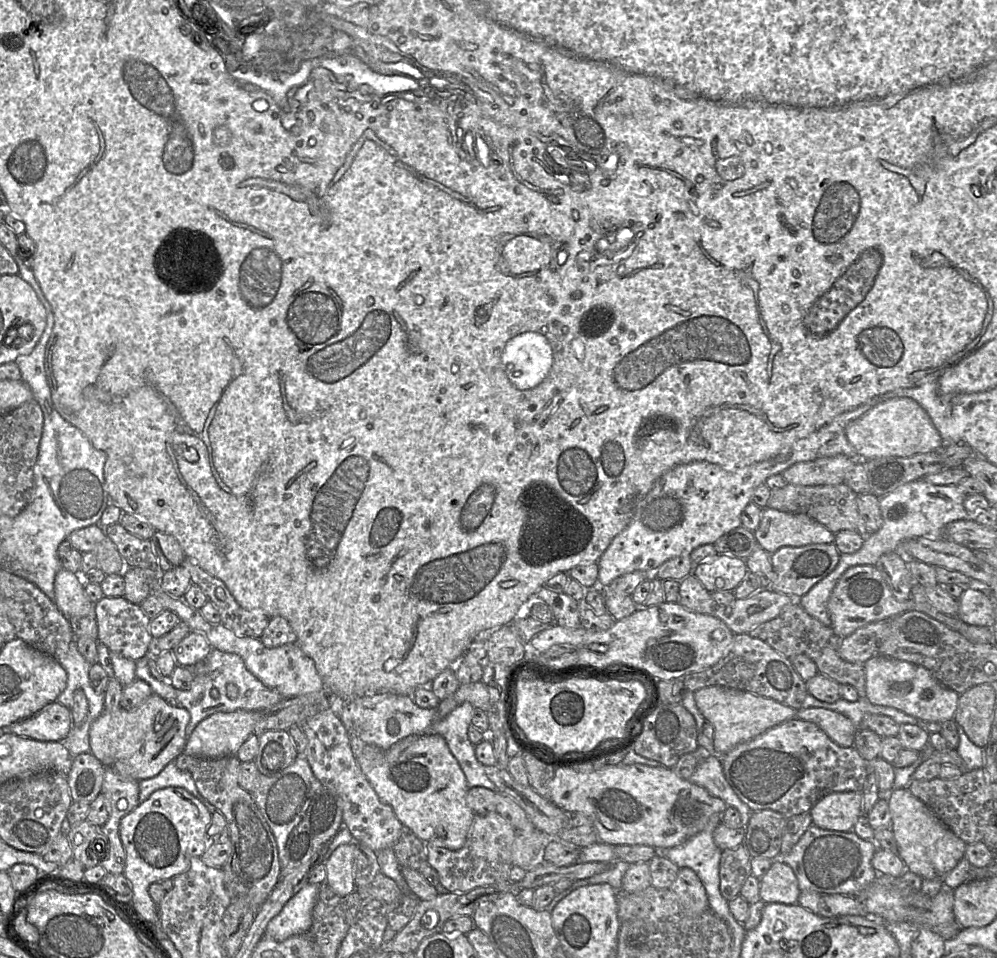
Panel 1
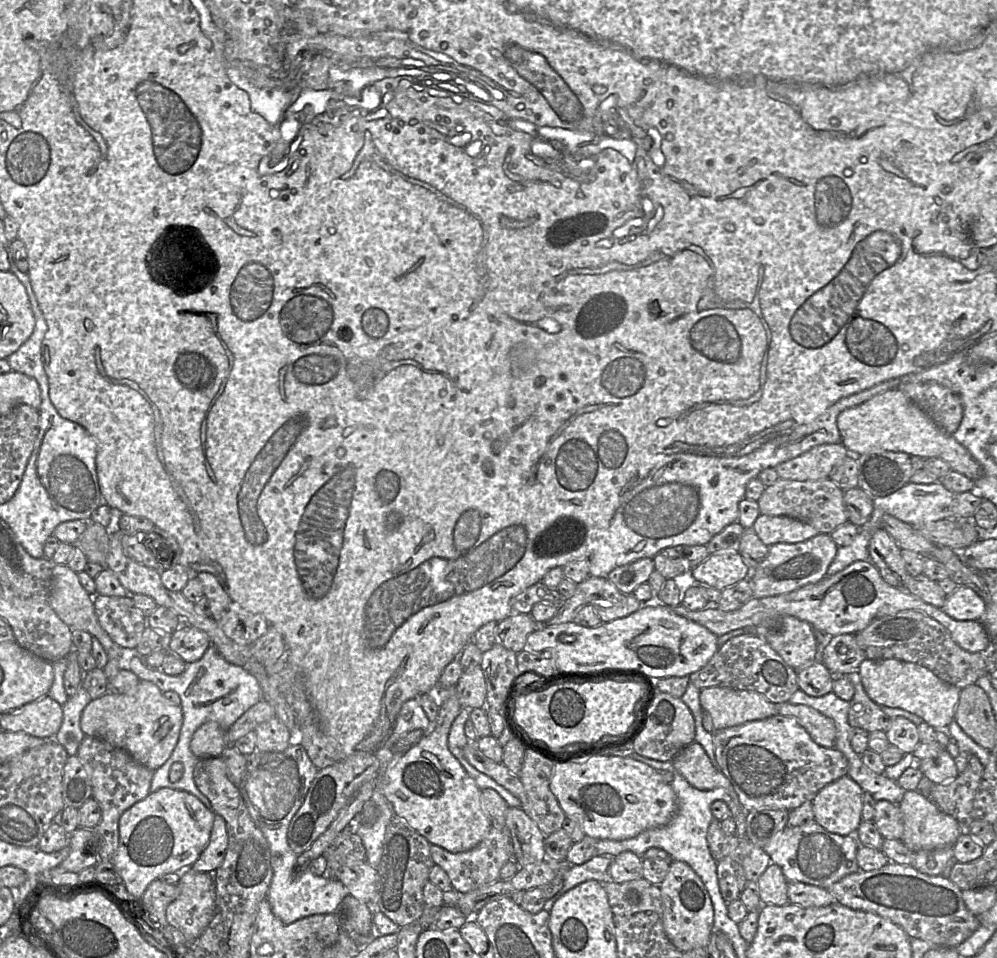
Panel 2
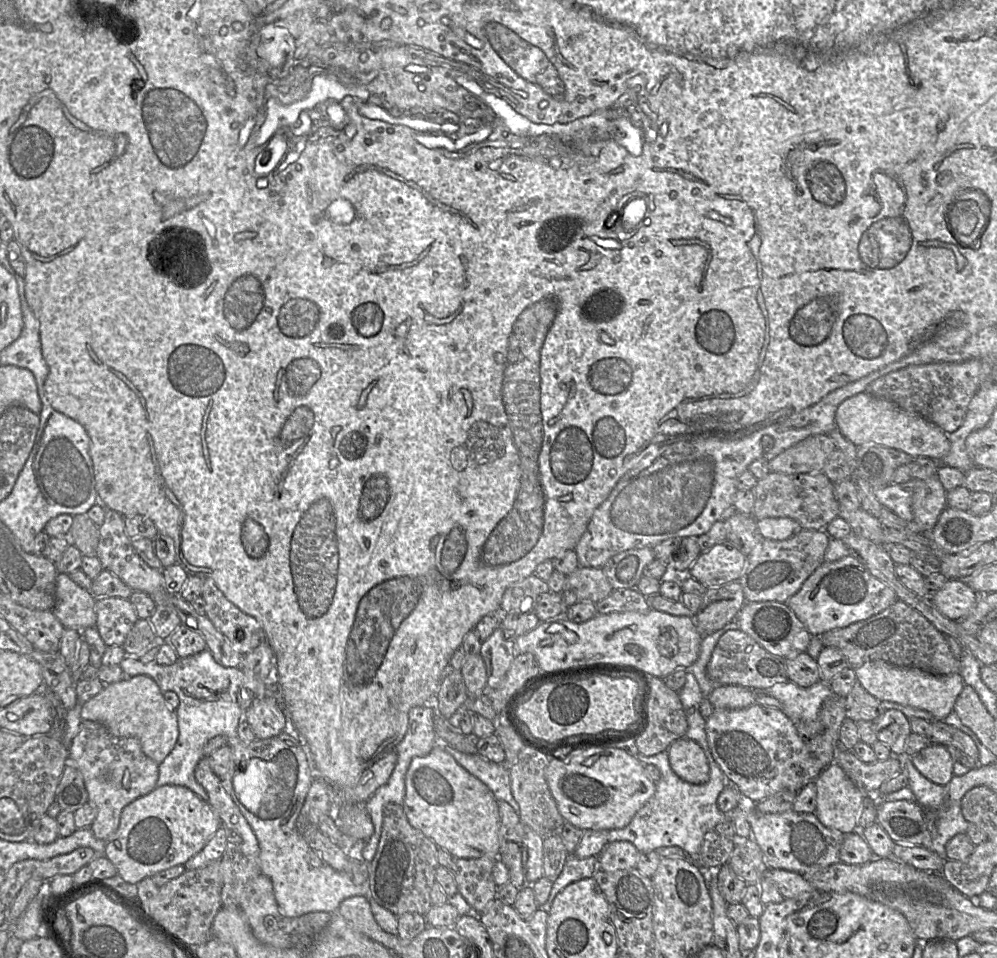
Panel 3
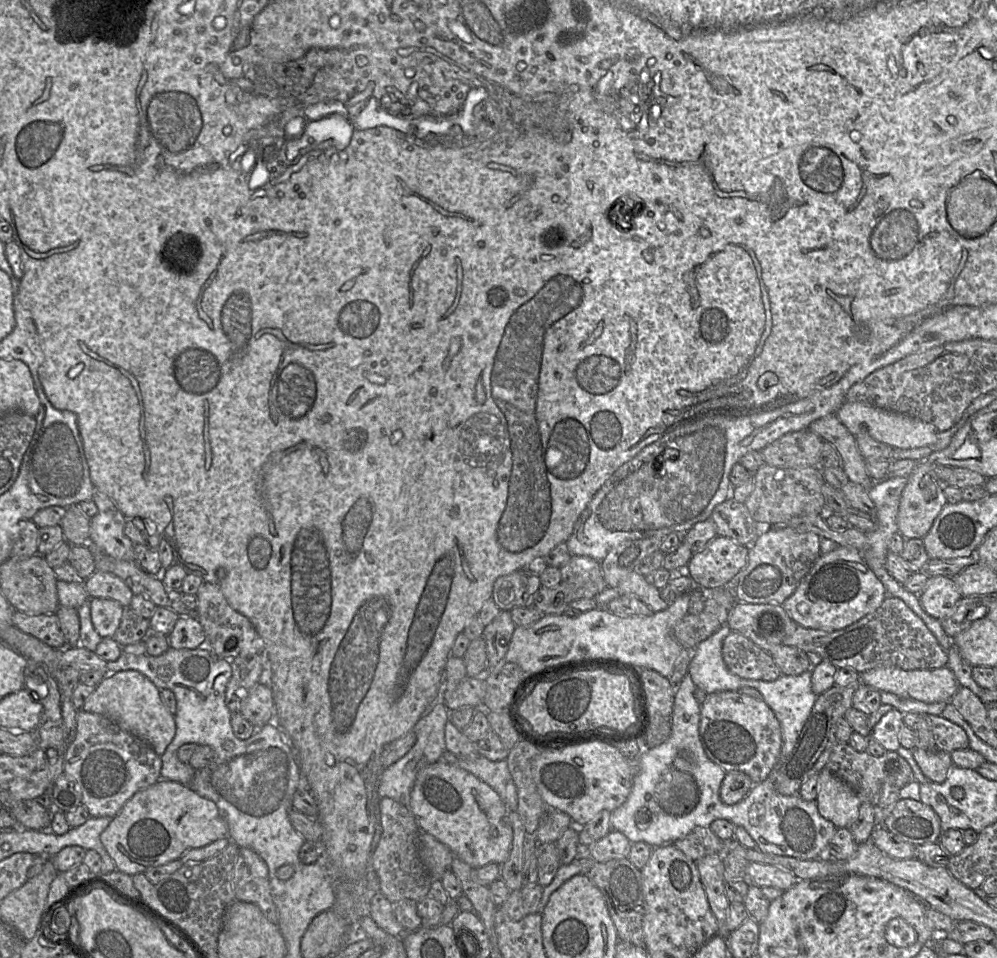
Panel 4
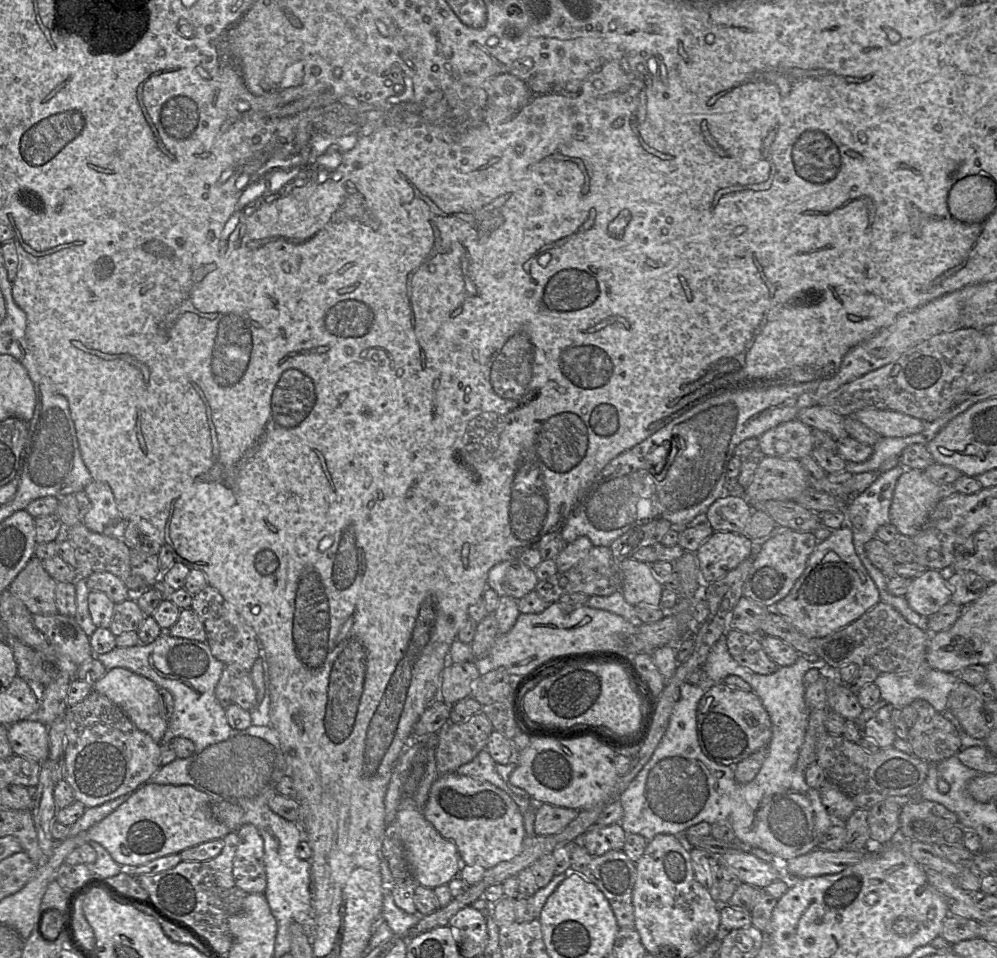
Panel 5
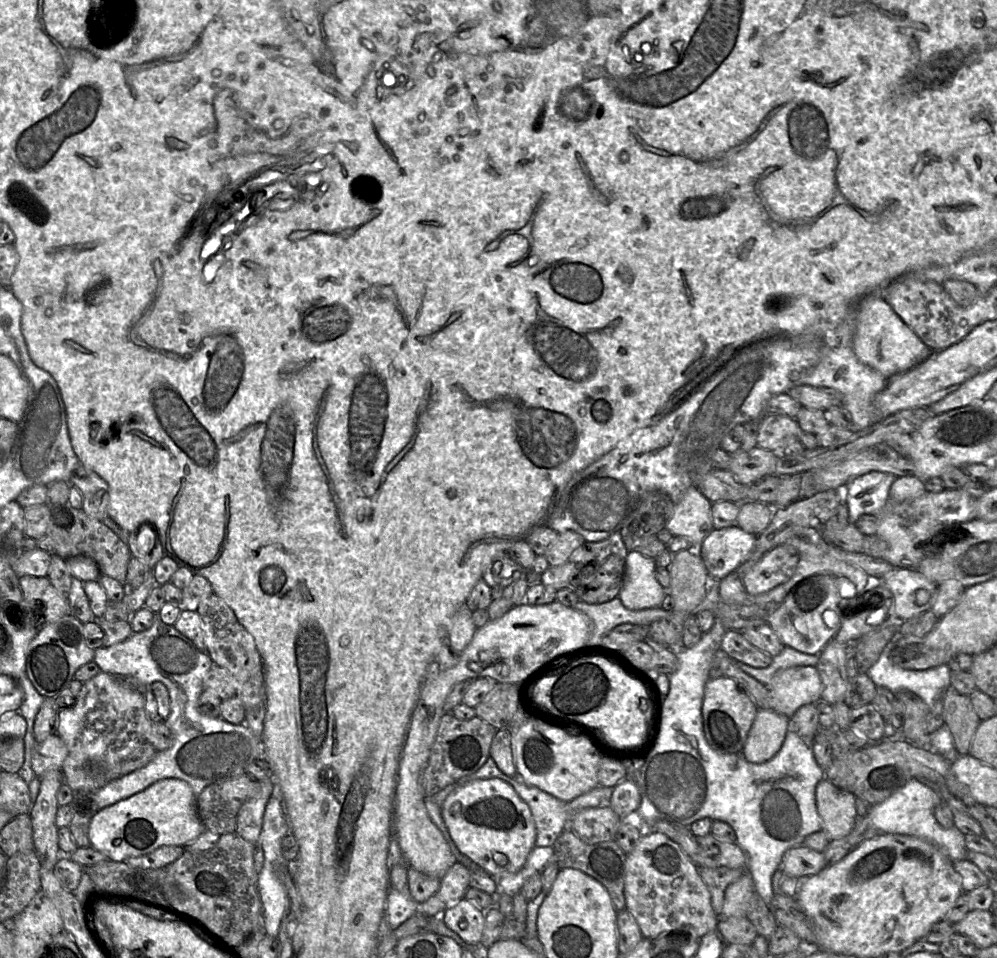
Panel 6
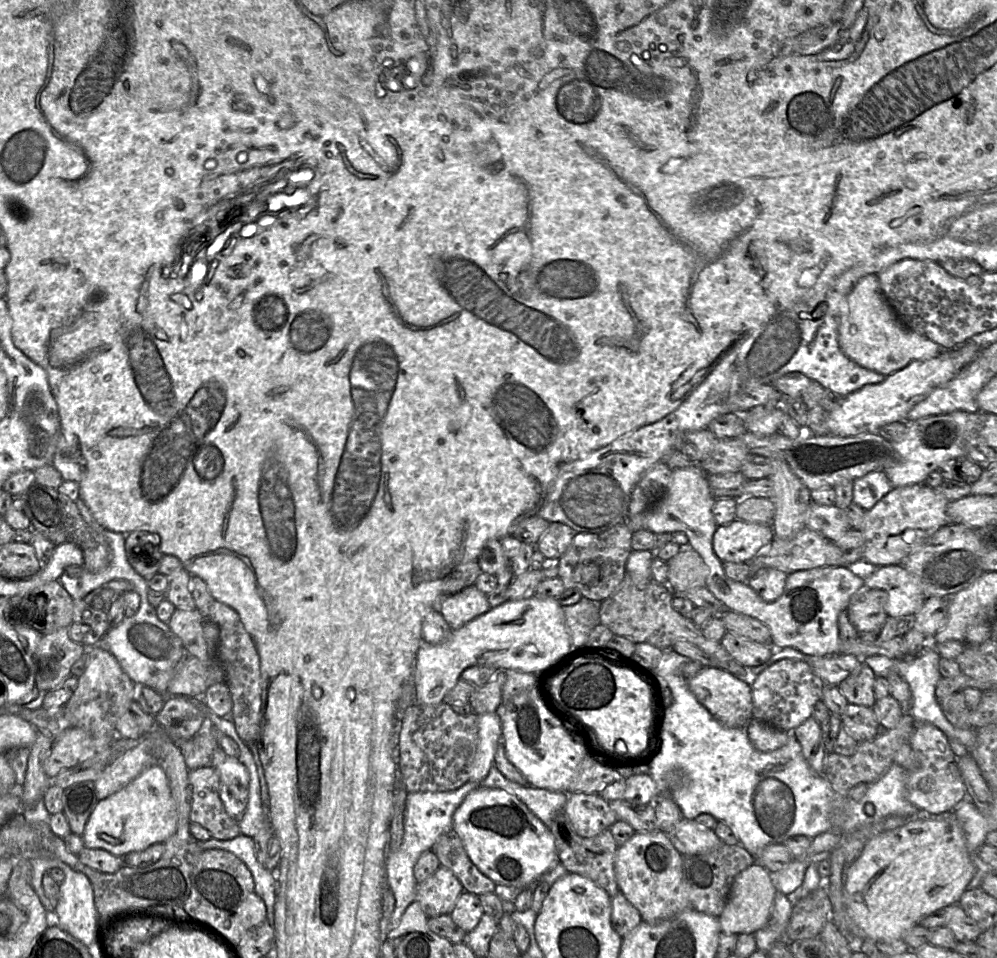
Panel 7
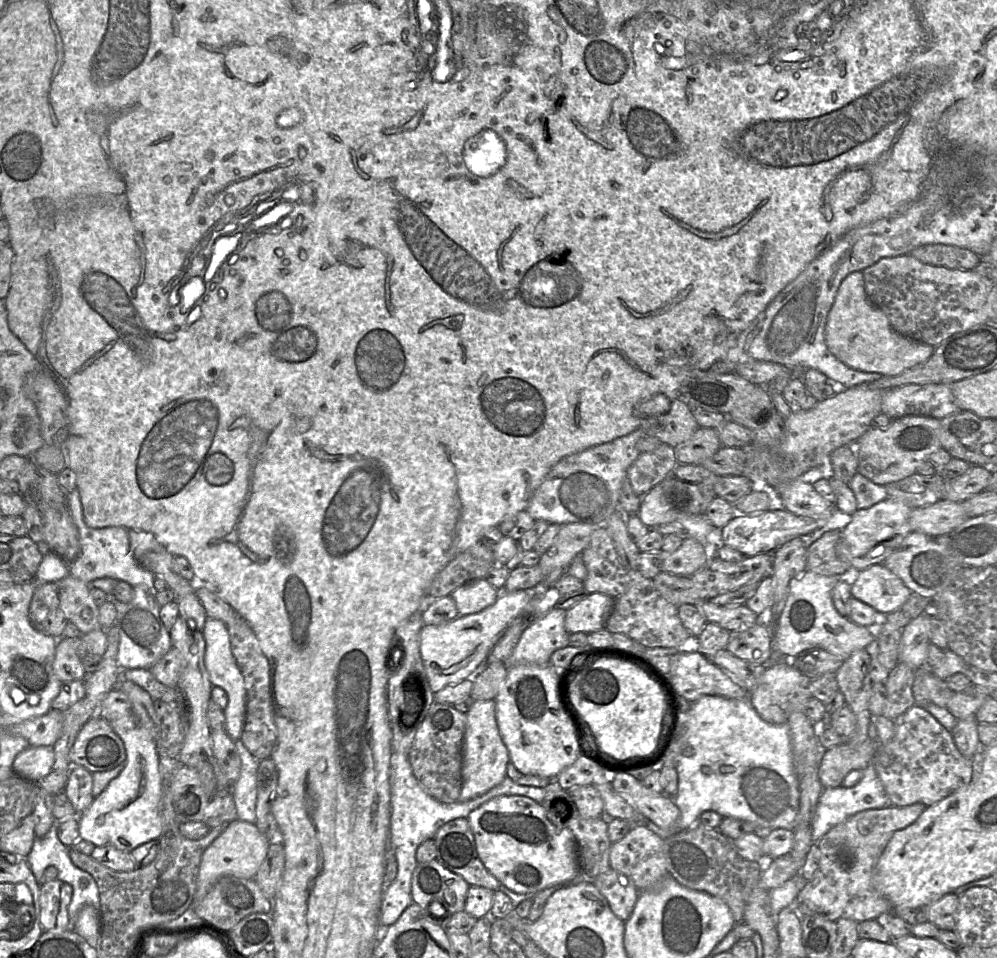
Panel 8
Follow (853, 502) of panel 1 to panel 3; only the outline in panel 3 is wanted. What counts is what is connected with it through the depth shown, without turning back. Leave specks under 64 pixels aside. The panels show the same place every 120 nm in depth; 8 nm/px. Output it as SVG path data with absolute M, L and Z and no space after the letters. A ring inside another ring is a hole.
M770 471L764 478L758 479L754 487L755 503L753 517L756 520L770 517L786 517L797 521L802 528L824 530L836 517L839 517L840 505L835 497L834 484L823 473L784 474Z

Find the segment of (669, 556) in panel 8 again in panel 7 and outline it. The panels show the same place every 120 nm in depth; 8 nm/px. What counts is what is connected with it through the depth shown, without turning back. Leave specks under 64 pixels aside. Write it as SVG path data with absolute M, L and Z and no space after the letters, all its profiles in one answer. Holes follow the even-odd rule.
M689 543L680 545L679 552L666 563L667 585L673 593L682 594L691 588L705 586L708 567Z

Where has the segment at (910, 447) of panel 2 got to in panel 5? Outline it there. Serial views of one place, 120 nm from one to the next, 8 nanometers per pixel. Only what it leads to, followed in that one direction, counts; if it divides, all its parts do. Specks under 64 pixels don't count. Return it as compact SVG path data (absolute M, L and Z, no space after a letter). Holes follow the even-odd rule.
M862 409L849 417L863 423L880 437L906 437L920 433L926 426L920 419L894 410Z

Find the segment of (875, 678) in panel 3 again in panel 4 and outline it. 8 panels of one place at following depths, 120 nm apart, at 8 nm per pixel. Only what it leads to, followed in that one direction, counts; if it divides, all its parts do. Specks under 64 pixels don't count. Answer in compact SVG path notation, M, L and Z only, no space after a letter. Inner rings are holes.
M946 666L917 670L879 667L861 673L859 679L878 691L926 703L949 702L960 687L954 673Z

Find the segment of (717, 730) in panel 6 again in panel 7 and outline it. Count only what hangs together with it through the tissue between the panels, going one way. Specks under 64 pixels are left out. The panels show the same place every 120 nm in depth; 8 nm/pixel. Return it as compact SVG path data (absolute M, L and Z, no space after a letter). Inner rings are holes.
M703 667L688 681L690 691L710 714L727 728L746 727L752 719L752 694L750 685L733 674L717 667Z

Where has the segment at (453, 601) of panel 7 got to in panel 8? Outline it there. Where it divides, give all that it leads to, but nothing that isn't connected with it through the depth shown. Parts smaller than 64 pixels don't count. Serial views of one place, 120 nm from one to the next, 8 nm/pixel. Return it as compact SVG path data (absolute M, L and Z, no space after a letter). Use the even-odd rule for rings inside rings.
M482 578L460 586L450 596L455 601L458 615L465 616L478 613L494 604L499 591Z

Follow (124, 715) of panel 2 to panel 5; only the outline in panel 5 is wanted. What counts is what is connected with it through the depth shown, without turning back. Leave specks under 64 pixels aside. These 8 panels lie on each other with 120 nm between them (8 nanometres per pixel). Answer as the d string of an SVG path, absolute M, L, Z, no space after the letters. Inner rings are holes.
M112 668L92 684L92 690L105 695L115 703L141 731L160 743L168 726L168 721L160 715L158 706L158 686L148 678L125 668Z

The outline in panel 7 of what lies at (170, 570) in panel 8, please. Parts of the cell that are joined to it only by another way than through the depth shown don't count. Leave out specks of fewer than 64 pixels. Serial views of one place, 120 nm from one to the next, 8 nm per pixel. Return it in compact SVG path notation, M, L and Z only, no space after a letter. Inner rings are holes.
M140 530L127 534L125 549L132 567L146 580L159 573L164 554L156 533Z

